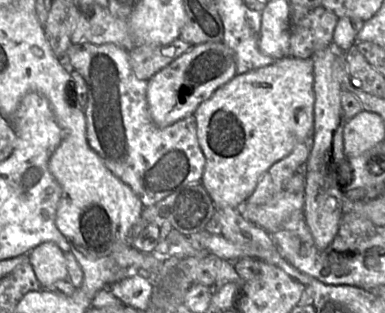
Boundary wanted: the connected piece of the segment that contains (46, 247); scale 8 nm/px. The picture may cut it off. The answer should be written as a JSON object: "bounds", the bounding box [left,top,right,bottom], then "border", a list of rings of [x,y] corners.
{"bounds":[28,242,68,288],"border":[[[44,242],[28,253],[29,261],[42,288],[68,278],[64,252],[54,242]]]}

